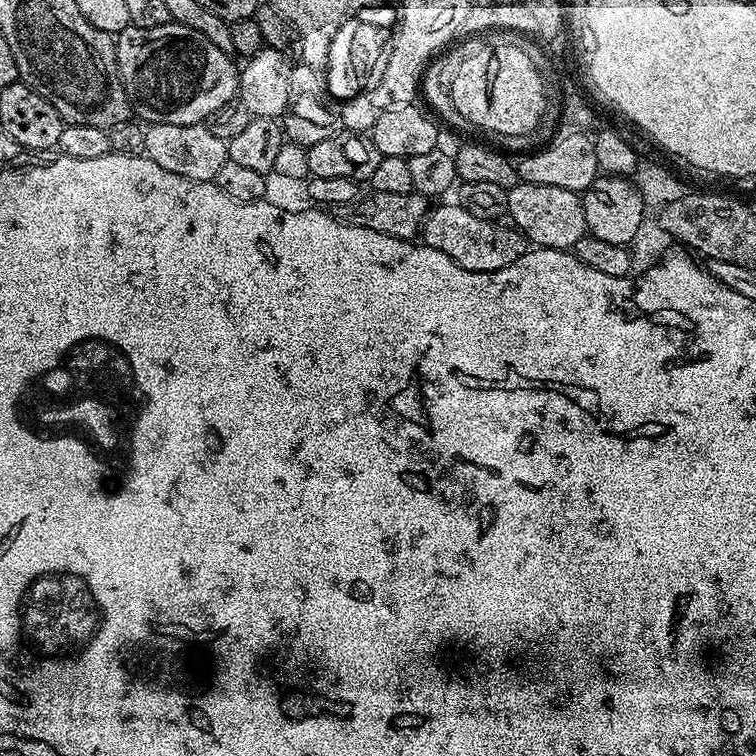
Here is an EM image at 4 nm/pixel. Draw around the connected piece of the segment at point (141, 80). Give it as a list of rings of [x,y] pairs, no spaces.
[[[178,23],[149,28],[128,27],[115,37],[116,65],[132,111],[148,124],[203,124],[214,110],[226,106],[240,91],[238,64],[229,53],[218,50],[210,38]]]

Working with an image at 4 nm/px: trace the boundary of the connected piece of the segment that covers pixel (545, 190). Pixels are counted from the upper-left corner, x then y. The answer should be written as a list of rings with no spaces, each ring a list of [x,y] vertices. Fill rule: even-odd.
[[[517,182],[508,189],[508,216],[516,231],[524,235],[525,241],[531,242],[537,248],[572,250],[575,249],[578,238],[588,232],[581,193],[562,190],[562,186]]]

